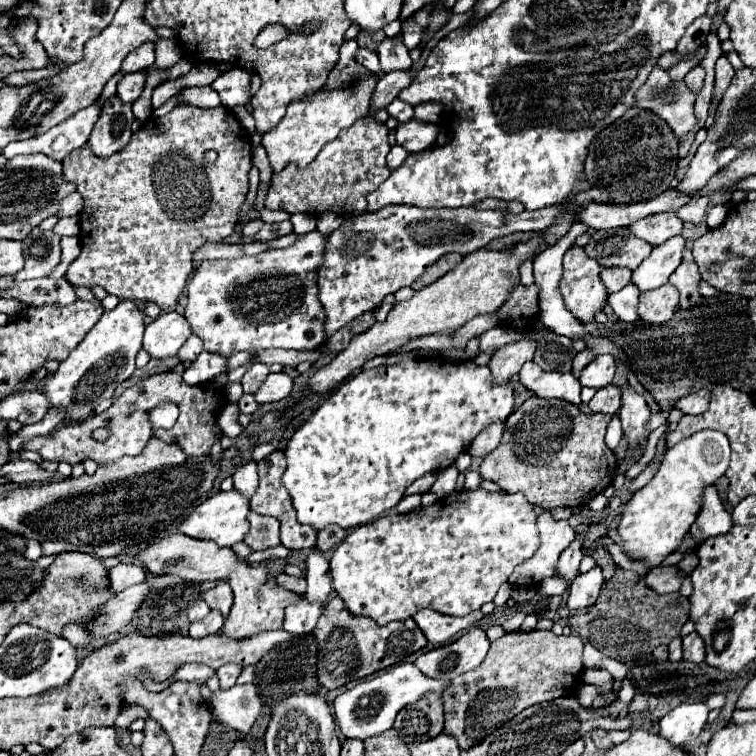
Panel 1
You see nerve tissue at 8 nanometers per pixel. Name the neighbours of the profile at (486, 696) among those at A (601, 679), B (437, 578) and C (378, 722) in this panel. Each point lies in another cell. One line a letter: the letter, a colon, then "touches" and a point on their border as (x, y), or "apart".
A: touches (579, 676)
B: apart
C: touches (448, 688)

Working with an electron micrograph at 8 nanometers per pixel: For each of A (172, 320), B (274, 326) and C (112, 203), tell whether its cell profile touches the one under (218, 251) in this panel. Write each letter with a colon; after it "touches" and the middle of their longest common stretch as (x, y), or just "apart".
A: apart
B: touches (232, 258)
C: touches (200, 246)

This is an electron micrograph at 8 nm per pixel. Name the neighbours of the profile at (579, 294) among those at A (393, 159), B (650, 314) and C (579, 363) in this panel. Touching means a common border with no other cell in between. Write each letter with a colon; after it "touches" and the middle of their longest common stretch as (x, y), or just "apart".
A: apart
B: apart
C: apart

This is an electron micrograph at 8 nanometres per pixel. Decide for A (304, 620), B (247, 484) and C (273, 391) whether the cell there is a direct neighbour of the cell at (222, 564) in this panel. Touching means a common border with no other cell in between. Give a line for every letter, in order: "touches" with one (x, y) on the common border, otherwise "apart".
A: touches (285, 609)
B: apart
C: apart

